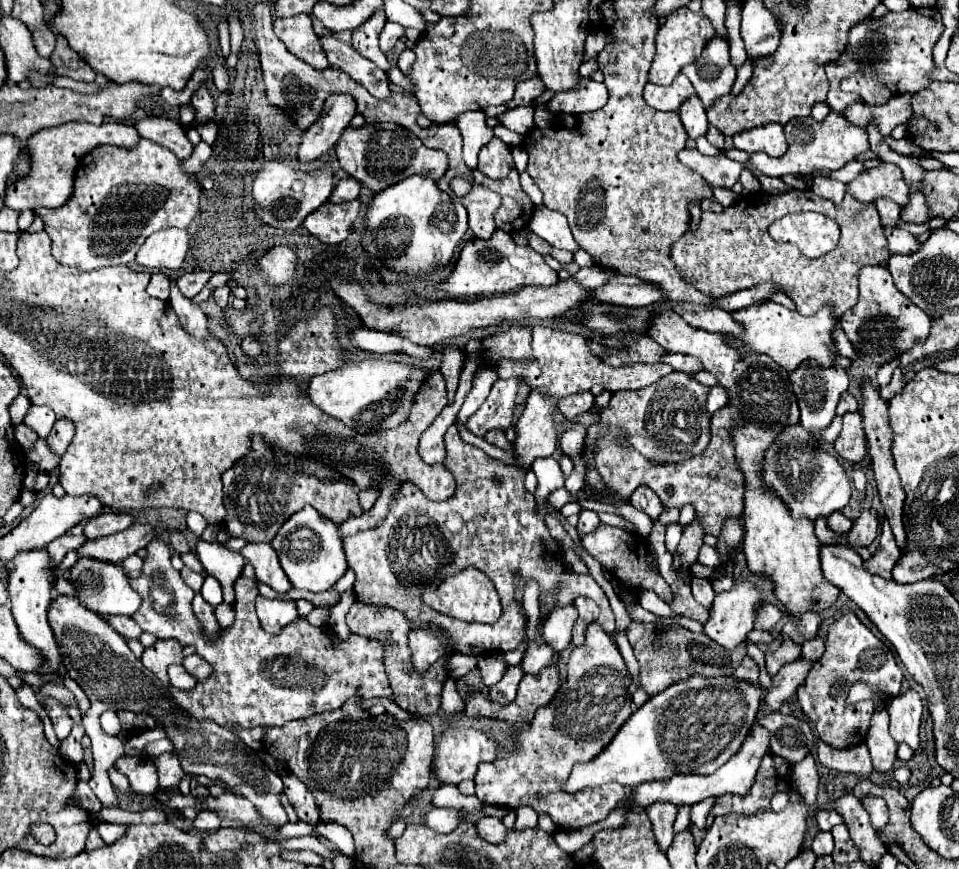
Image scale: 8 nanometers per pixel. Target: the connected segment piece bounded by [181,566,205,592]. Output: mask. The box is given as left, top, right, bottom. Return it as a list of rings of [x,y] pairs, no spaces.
[[[183,566],[183,570],[181,570],[181,576],[183,576],[185,584],[187,584],[189,588],[193,588],[193,592],[199,592],[199,590],[201,590],[201,586],[203,586],[203,580],[205,580],[201,574],[195,574],[191,568]]]

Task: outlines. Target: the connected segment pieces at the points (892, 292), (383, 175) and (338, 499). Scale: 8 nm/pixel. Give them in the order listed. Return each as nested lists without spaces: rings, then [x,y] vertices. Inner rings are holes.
[[[863,266],[859,270],[859,300],[841,316],[841,328],[863,360],[883,366],[911,350],[915,342],[925,340],[929,336],[931,322],[927,312],[913,306],[913,302],[893,286],[893,278],[885,266]]]
[[[393,122],[365,124],[361,128],[347,126],[341,132],[339,142],[335,144],[335,154],[341,168],[373,192],[381,192],[387,186],[393,186],[395,182],[401,182],[413,174],[427,174],[433,180],[439,180],[449,168],[449,158],[443,150],[433,150],[423,146],[413,132]]]
[[[253,438],[253,450],[223,474],[223,490],[227,492],[223,502],[229,512],[223,526],[231,532],[231,536],[245,538],[249,542],[271,542],[281,524],[305,504],[311,504],[337,526],[341,526],[347,518],[361,514],[353,486],[345,482],[323,482],[315,476],[283,468],[273,460],[273,452],[261,438]]]

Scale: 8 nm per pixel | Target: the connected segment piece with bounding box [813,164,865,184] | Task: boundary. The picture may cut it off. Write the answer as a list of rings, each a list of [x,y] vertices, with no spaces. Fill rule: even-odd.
[[[849,164],[849,166],[853,166],[853,172],[847,172],[847,168],[843,166],[839,172],[813,172],[813,176],[831,176],[831,178],[837,178],[839,182],[843,182],[843,184],[849,184],[849,182],[853,182],[859,174],[865,172],[865,166],[863,166],[863,164]],[[855,166],[857,166],[857,170],[855,170]]]

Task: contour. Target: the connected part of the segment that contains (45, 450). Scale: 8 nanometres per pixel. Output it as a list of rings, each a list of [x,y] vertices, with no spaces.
[[[39,438],[33,446],[33,452],[27,456],[27,460],[35,462],[45,472],[51,472],[59,466],[61,458],[57,458],[57,454],[53,454],[53,450],[49,450],[49,444],[45,438]]]

